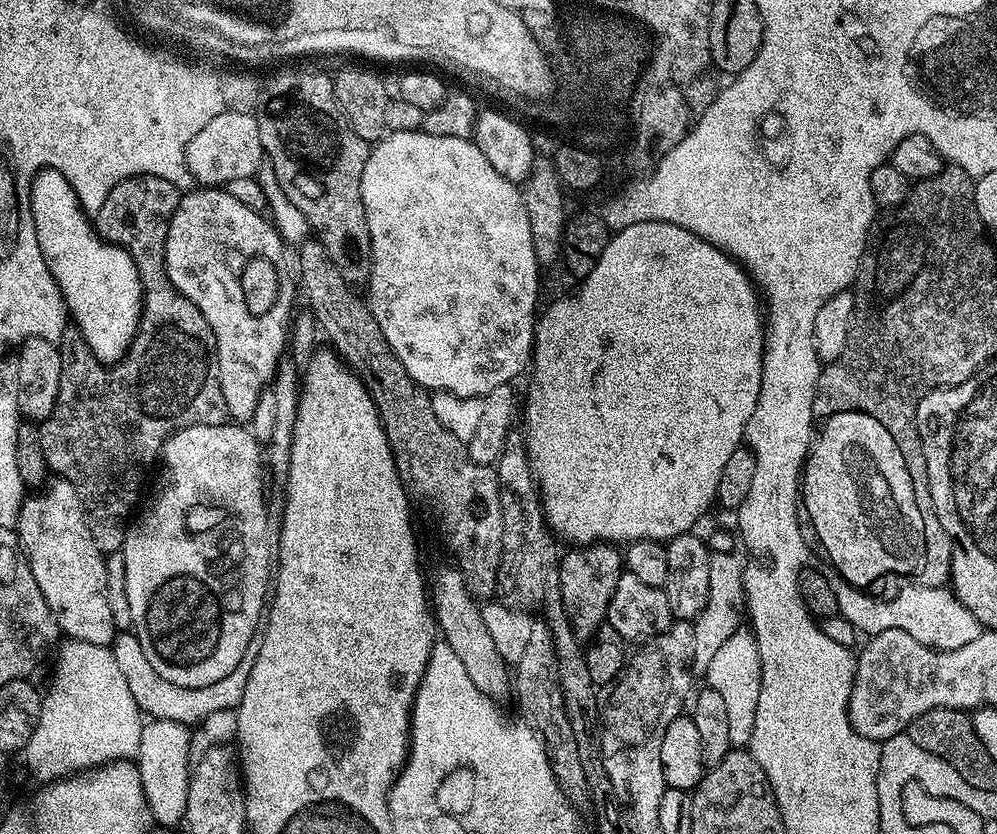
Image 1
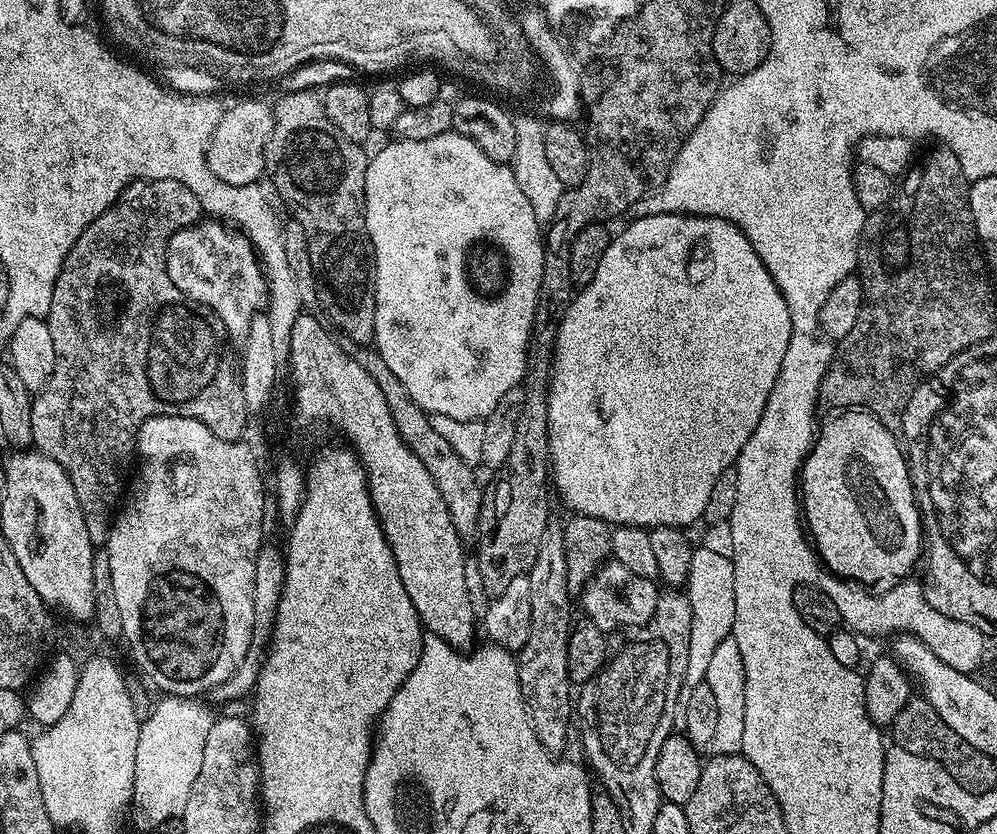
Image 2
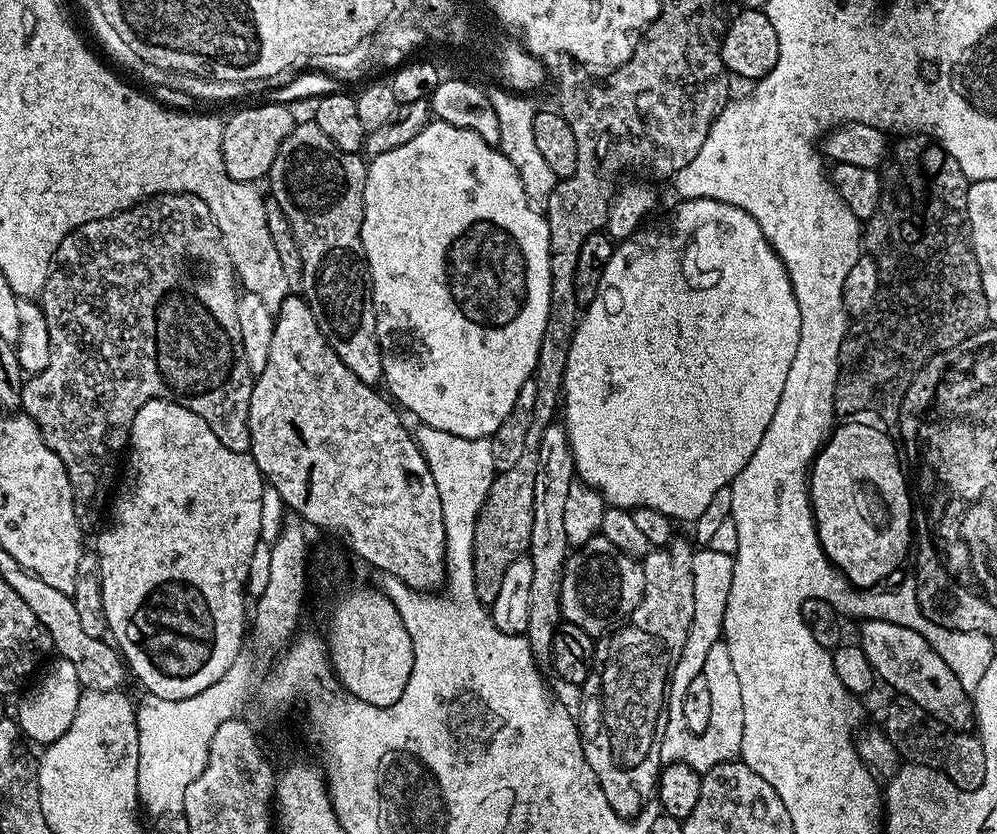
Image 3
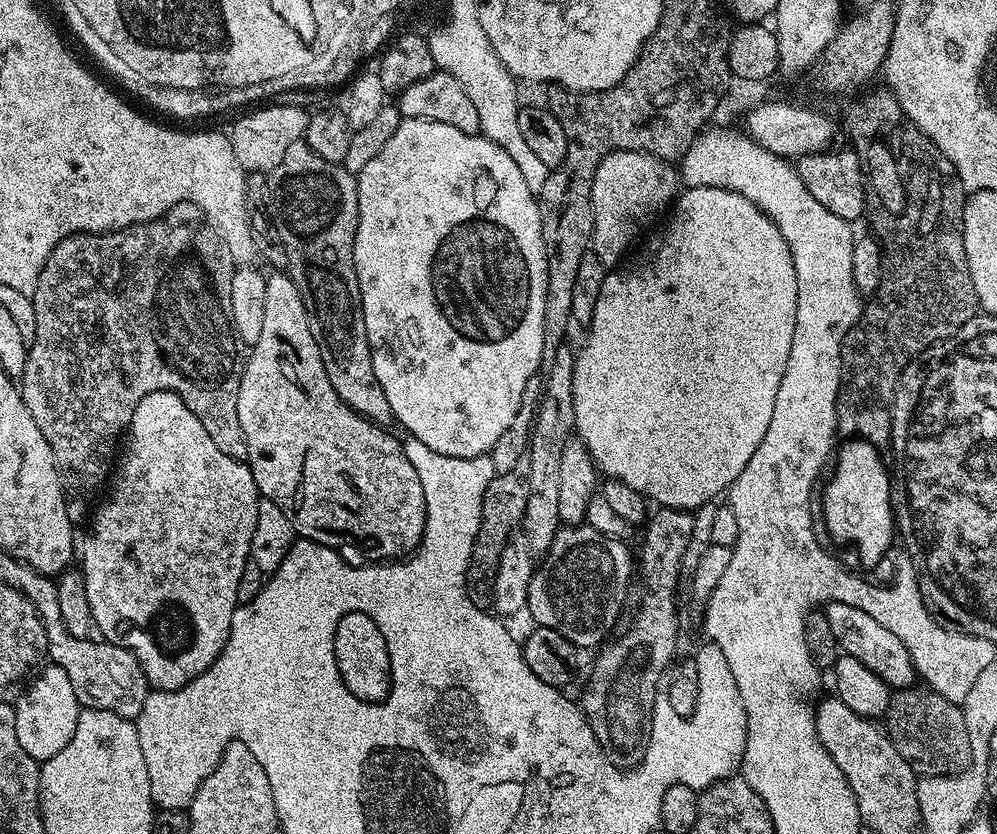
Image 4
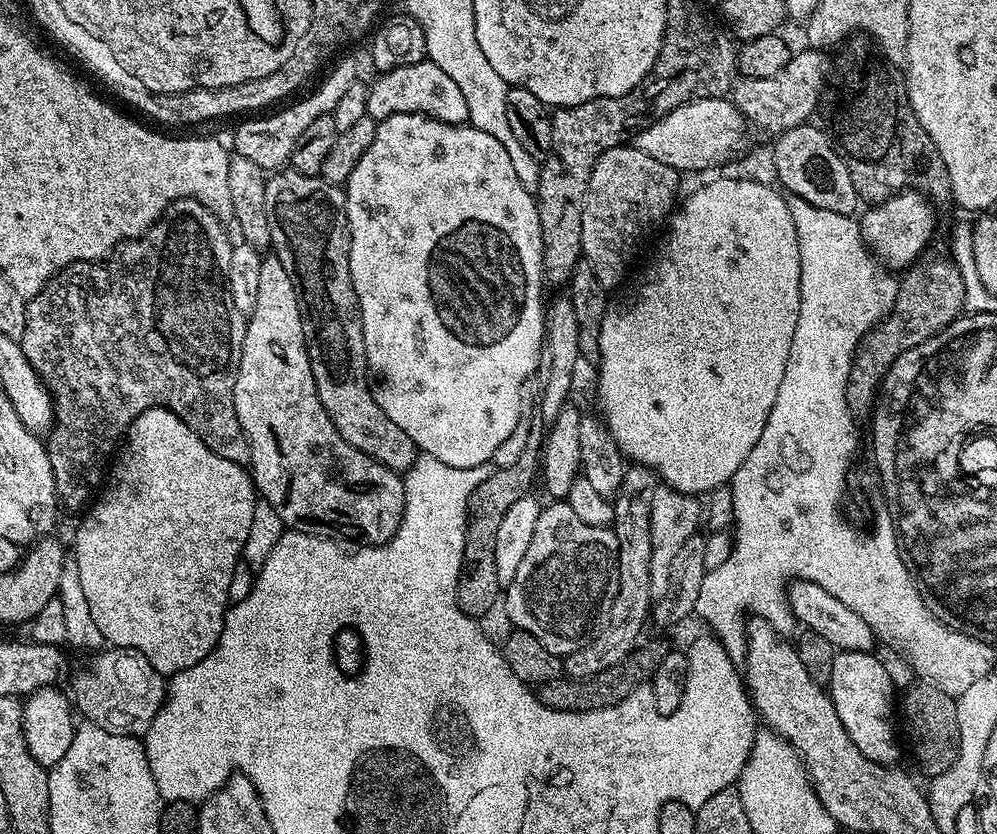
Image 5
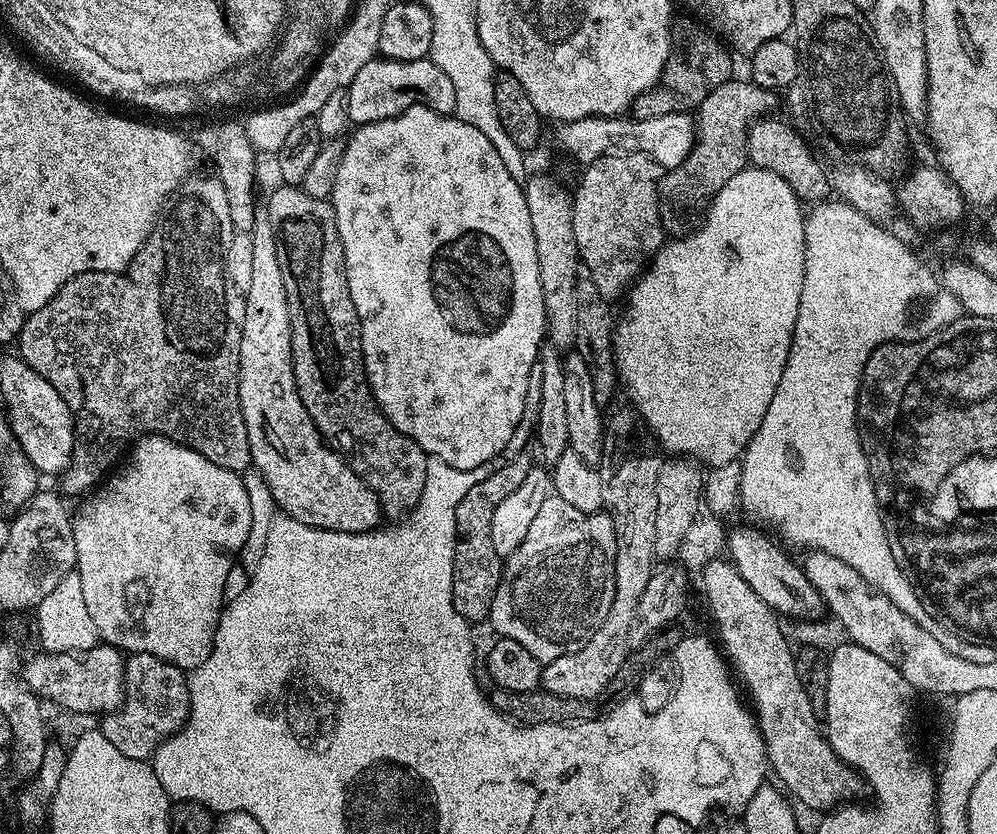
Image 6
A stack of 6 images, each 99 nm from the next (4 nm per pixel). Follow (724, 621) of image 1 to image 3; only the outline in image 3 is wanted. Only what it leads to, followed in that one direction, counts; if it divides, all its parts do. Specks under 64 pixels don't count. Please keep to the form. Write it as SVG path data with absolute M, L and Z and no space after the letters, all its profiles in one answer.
M707 546L695 551L693 559L693 617L690 620L690 629L686 634L685 645L682 646L682 653L679 655L678 662L673 664L669 676L665 709L666 728L668 729L673 725L687 727L686 718L683 717L683 697L687 693L687 687L694 682L695 678L703 675L708 651L721 641L726 601L729 598L730 585L733 581L734 564L734 556L717 552Z

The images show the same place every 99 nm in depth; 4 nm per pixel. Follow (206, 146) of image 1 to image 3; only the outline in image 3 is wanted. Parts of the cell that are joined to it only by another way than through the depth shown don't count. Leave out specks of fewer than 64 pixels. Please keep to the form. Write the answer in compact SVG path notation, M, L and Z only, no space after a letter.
M262 102L257 108L244 108L224 120L222 162L226 162L226 174L230 174L230 178L250 184L267 177L278 146L282 146L284 139L292 133L292 111L291 107L282 104Z

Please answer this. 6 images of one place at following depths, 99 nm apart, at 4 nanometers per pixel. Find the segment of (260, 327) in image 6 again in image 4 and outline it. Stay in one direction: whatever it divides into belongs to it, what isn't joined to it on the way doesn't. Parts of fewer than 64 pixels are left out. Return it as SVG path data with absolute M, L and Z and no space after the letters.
M287 274L272 275L266 280L266 307L263 309L262 334L247 353L244 372L240 375L238 386L238 422L242 425L242 434L246 434L248 447L246 463L254 474L256 488L263 499L274 502L274 506L278 506L278 510L282 510L282 514L290 518L290 526L296 531L297 537L325 544L328 548L352 543L364 558L372 562L391 562L403 558L416 551L426 526L426 494L422 490L422 478L418 478L418 470L410 466L410 458L406 458L403 443L399 439L396 441L388 433L387 427L375 424L365 416L359 416L353 408L346 406L346 402L342 402L342 398L338 398L338 390L330 386L322 354L318 354L318 342L314 342L314 334L310 334L310 322L306 306L302 302L302 294L298 294L298 286L294 286L292 277Z

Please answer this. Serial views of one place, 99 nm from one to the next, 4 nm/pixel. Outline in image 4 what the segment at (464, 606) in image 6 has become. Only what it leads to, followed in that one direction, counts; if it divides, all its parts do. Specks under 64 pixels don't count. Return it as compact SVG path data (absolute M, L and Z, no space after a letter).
M516 472L499 473L492 479L490 486L486 486L486 494L482 498L478 534L474 538L472 556L468 559L466 587L470 602L474 602L474 606L485 610L492 608L494 578L498 574L498 562L502 558L502 550L506 550L506 542L512 539L514 533L524 523L527 493L527 479Z

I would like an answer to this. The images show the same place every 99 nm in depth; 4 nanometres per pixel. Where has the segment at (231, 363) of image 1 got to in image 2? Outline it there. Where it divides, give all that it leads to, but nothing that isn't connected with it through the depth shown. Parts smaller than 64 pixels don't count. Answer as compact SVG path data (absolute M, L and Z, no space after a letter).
M204 218L178 230L166 246L166 270L170 274L170 282L174 282L174 286L178 286L178 290L182 290L182 294L188 299L205 304L220 319L229 337L244 338L246 336L250 330L251 320L255 318L252 308L261 302L262 284L258 280L264 276L258 276L256 268L259 264L254 262L260 262L260 257L257 256L251 242L244 237L244 233L233 230L227 223L215 218Z

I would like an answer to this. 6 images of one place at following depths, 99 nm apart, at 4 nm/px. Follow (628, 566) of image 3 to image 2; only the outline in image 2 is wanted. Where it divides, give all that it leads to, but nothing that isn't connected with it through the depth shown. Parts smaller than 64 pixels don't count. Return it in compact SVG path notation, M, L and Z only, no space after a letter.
M609 559L596 569L596 575L588 579L578 596L578 604L584 607L587 619L594 626L598 626L604 633L612 634L615 628L635 630L648 621L658 606L658 591L656 580L638 578L631 570L626 570L622 562Z

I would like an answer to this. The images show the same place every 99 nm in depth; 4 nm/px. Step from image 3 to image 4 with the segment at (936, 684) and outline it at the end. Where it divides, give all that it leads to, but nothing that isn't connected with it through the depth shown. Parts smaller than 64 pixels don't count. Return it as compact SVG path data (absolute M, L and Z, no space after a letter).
M834 602L823 609L826 622L830 622L830 630L838 642L841 653L845 656L858 658L866 670L874 670L878 678L888 685L889 689L910 688L917 683L918 675L916 668L912 665L910 654L906 646L886 626L881 626L879 622L874 622L870 614L858 610L858 606L846 606L846 602Z

